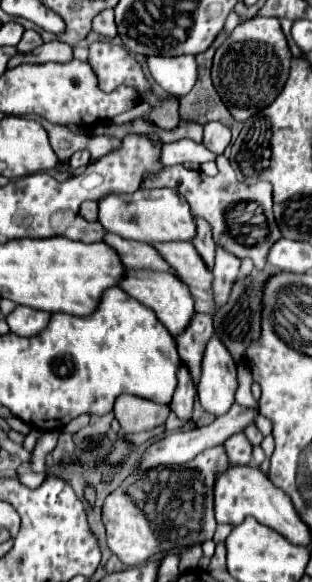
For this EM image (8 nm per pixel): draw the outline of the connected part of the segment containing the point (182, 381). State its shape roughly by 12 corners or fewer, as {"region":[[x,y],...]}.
{"region":[[181,366],[171,410],[191,422],[197,396],[189,372]]}

